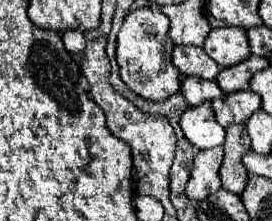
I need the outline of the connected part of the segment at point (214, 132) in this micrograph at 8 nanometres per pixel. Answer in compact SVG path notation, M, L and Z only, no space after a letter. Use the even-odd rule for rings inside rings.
M206 100L200 106L186 108L186 112L180 118L180 128L184 136L190 140L190 144L196 146L198 150L206 150L206 148L224 144L226 132L216 122L210 100Z

